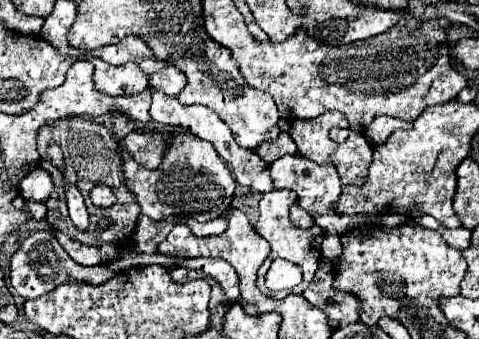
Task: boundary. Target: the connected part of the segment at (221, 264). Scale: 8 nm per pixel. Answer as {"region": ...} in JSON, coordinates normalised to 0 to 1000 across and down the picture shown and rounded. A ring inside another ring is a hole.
{"region":[[[367,761],[367,779],[384,785],[384,791],[413,796],[413,802],[426,802],[430,814],[447,820],[463,844],[463,855],[468,855],[468,867],[476,873],[480,891],[501,879],[497,814],[489,802],[489,791],[480,779],[472,779],[468,767],[455,767],[455,761],[392,761],[392,767],[372,767]]]}

